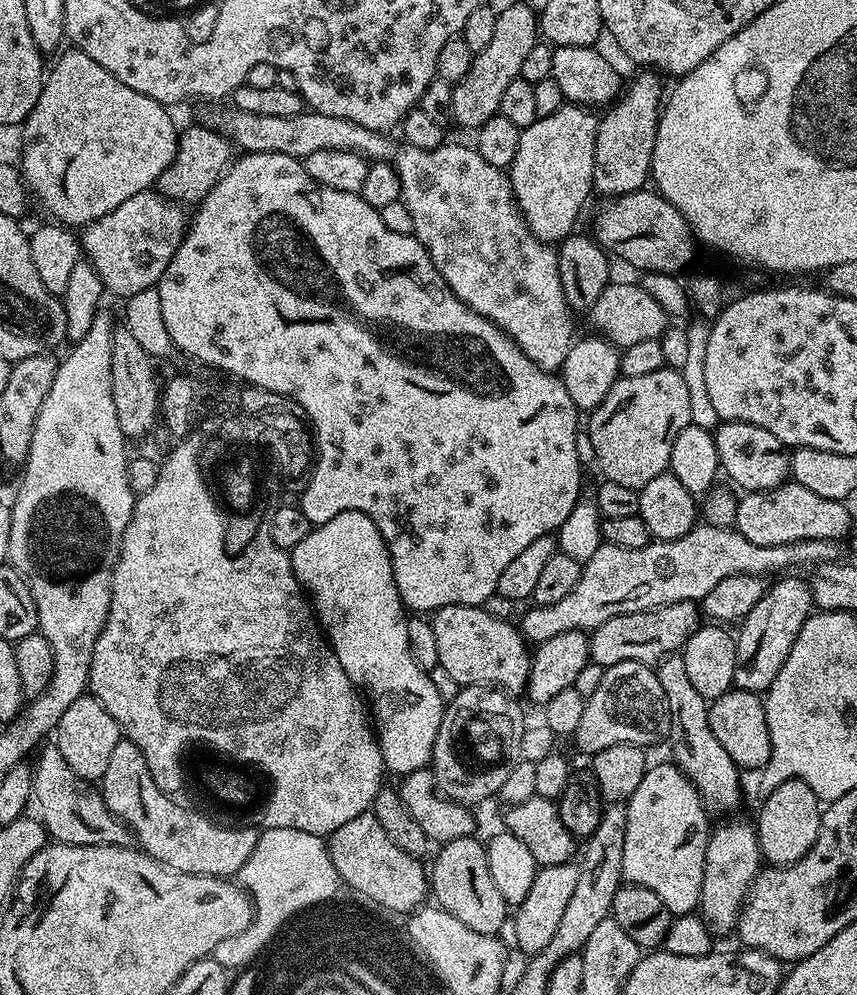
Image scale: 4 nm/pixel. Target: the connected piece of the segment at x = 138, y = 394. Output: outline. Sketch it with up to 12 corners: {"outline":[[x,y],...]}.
{"outline":[[130,330],[113,331],[110,380],[125,438],[158,424],[161,381]]}

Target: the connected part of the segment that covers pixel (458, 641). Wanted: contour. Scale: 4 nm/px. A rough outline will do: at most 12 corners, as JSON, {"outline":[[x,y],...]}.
{"outline":[[471,604],[431,613],[456,686],[523,693],[529,641]]}

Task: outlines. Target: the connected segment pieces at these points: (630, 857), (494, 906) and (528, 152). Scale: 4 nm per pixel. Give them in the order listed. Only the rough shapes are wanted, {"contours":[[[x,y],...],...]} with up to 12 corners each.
{"contours":[[[675,763],[626,801],[624,880],[700,907],[709,813]],[[475,835],[439,845],[430,896],[478,934],[510,905]],[[565,103],[523,129],[512,193],[545,242],[593,195],[597,117]]]}

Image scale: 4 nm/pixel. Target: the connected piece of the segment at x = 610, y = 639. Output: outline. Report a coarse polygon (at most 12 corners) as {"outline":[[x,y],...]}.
{"outline":[[691,600],[602,622],[588,658],[655,666],[701,624]]}

